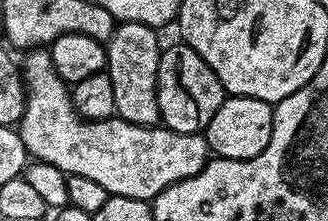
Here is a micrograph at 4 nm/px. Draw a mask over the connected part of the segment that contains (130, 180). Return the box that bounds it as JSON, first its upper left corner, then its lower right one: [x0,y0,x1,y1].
[17,47,209,202]

